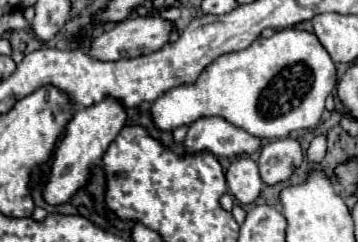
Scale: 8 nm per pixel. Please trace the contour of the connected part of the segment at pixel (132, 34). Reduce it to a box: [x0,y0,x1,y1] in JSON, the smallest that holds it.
[88,16,176,60]

